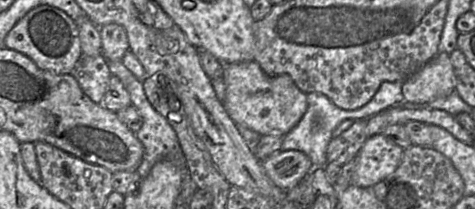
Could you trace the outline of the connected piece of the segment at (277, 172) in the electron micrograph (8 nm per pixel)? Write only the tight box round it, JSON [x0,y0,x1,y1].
[261,151,312,190]

